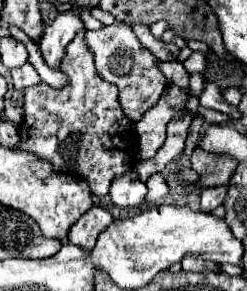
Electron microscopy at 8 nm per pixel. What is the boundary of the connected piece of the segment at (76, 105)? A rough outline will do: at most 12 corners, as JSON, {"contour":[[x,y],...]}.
{"contour":[[81,29],[67,87],[25,91],[17,147],[91,193],[135,161],[135,127]]}

